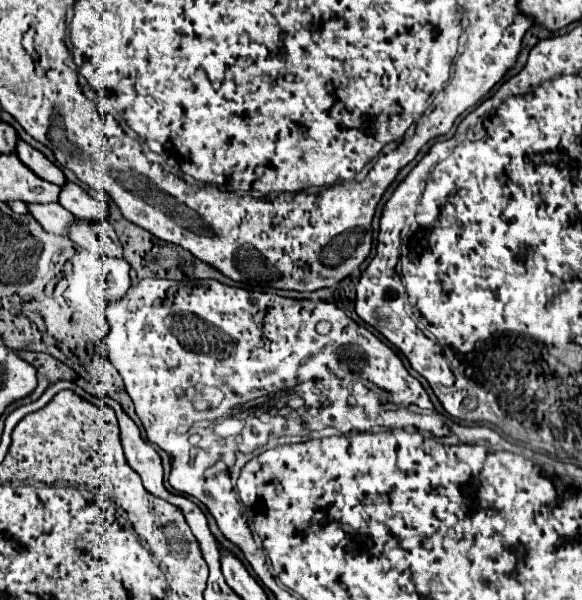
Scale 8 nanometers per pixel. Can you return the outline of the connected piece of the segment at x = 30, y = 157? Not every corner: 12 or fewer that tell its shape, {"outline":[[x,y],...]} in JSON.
{"outline":[[19,140],[17,156],[39,178],[63,186],[59,166]]}

